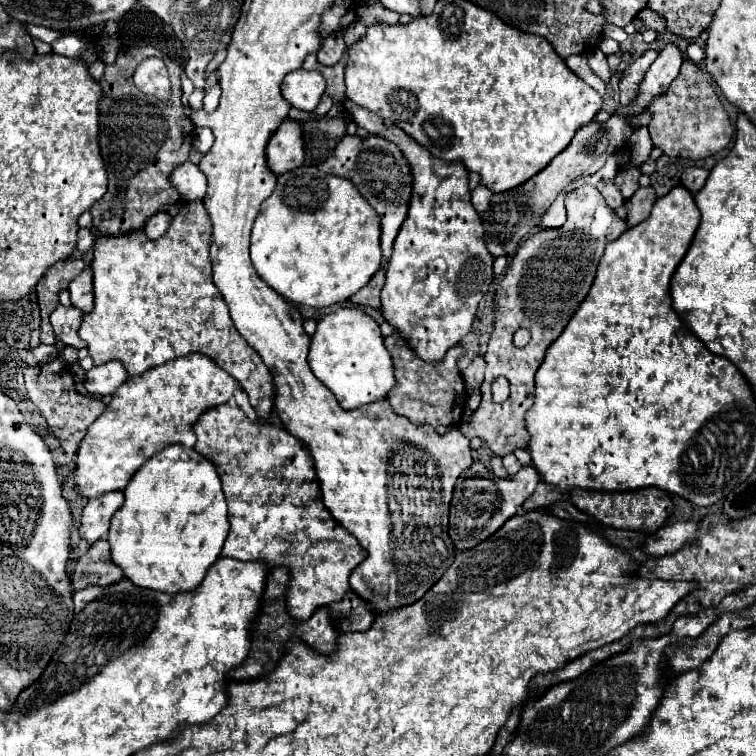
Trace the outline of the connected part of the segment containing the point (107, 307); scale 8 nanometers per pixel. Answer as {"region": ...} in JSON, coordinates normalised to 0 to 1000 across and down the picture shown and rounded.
{"region":[[[257,265],[243,270],[235,280],[235,310],[217,310],[209,317],[196,317],[190,304],[169,307],[161,312],[132,312],[124,323],[124,410],[111,418],[106,431],[106,444],[116,452],[119,471],[124,481],[140,481],[146,476],[159,476],[169,497],[185,497],[193,489],[212,484],[217,479],[233,476],[238,471],[262,466],[280,474],[294,489],[299,489],[315,508],[325,516],[331,534],[344,553],[354,553],[362,537],[362,500],[352,481],[344,476],[341,466],[328,458],[328,452],[315,442],[302,415],[302,405],[291,392],[291,384],[280,376],[280,349],[278,349],[278,307],[280,294],[267,270]]]}

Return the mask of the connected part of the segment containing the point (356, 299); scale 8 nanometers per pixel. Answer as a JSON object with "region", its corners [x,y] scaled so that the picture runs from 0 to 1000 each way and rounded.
{"region":[[[500,357],[492,370],[476,381],[471,389],[463,392],[463,399],[471,405],[489,405],[489,407],[503,407],[503,384],[508,378],[508,357]]]}

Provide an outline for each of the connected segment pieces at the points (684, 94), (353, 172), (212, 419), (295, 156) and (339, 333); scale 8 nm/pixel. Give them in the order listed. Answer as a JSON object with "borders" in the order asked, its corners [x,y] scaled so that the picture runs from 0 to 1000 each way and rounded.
{"borders":[[[[910,77],[902,82],[894,108],[889,108],[884,122],[870,127],[857,146],[862,146],[862,161],[857,169],[860,183],[865,193],[873,193],[878,198],[881,206],[931,212],[958,198],[971,180],[971,167],[963,159],[963,151],[952,138],[942,111],[937,108],[937,98]]],[[[495,177],[484,183],[455,180],[455,185],[450,185],[450,190],[444,193],[442,204],[431,214],[426,214],[421,222],[431,230],[442,230],[442,233],[463,238],[476,251],[476,257],[484,262],[484,267],[497,278],[497,283],[503,286],[503,302],[505,302],[503,354],[511,354],[519,339],[521,315],[526,312],[526,304],[532,294],[537,291],[540,270],[545,262],[545,228],[542,228],[542,217],[534,209],[529,193],[519,190],[516,185],[505,180],[495,180]]],[[[302,529],[299,534],[270,545],[270,550],[265,550],[257,563],[257,574],[262,579],[257,595],[286,616],[302,664],[304,704],[291,735],[331,743],[339,741],[349,743],[354,751],[381,749],[384,767],[378,799],[381,810],[392,820],[407,820],[421,804],[452,794],[463,780],[460,765],[466,754],[484,738],[484,730],[474,714],[458,704],[431,675],[426,667],[423,640],[418,635],[402,638],[402,587],[376,566],[328,556],[323,545],[310,534],[310,529]]],[[[376,159],[370,169],[357,180],[352,193],[354,222],[368,233],[384,228],[402,214],[402,190],[397,164],[389,159]]],[[[468,405],[447,407],[421,426],[415,444],[410,447],[407,479],[415,497],[429,505],[437,519],[442,519],[447,534],[455,542],[505,529],[524,508],[521,481],[508,458],[497,423]]]]}

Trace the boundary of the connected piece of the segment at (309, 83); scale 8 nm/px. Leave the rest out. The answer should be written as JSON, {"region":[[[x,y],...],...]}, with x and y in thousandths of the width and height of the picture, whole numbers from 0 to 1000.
{"region":[[[389,93],[373,108],[373,127],[394,146],[415,146],[429,124],[431,108],[421,93]]]}

